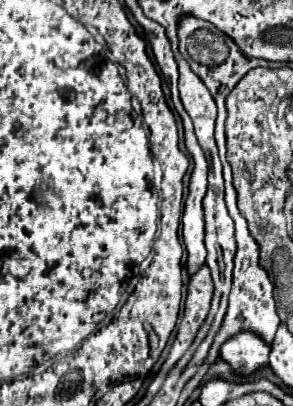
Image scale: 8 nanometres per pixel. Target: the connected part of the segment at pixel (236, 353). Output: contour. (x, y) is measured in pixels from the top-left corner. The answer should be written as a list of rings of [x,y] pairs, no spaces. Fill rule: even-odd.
[[[240,333],[222,345],[220,357],[232,367],[234,375],[248,377],[262,367],[268,367],[270,347],[254,333]]]

